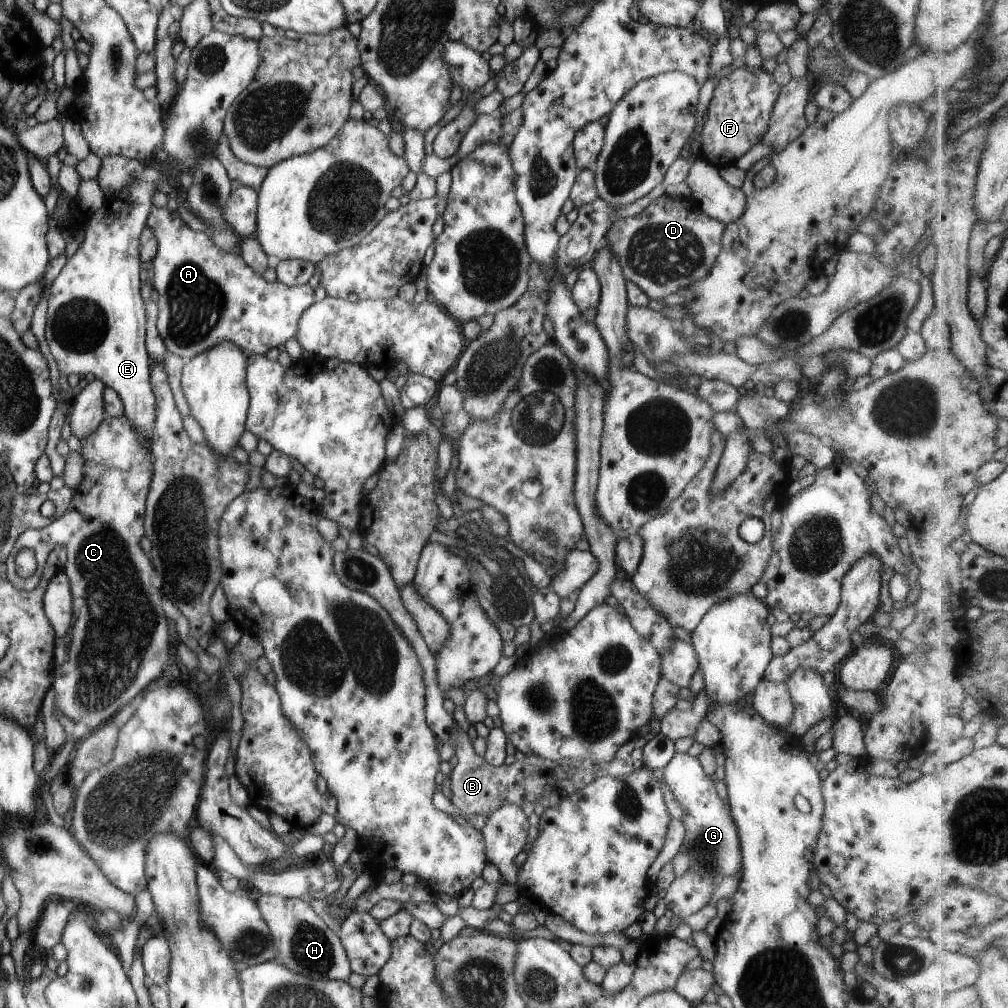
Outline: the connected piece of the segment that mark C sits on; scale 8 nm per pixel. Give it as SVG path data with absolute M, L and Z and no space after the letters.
M106 416L102 424L82 441L82 456L85 460L85 476L82 484L74 489L68 510L38 529L26 529L14 540L6 557L7 577L12 578L14 558L18 548L28 548L36 557L36 572L26 580L11 580L18 589L31 591L41 579L47 556L56 545L67 550L64 572L71 582L73 596L73 625L66 640L68 660L55 668L52 688L55 705L70 720L84 722L90 731L103 726L137 695L142 695L157 683L168 663L170 621L162 609L163 595L150 582L152 566L149 556L141 548L140 540L145 535L145 502L153 475L155 456L149 444L137 433L130 419L122 416Z

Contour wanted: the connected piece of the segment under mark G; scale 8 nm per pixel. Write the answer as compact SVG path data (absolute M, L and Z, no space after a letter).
M676 753L662 771L663 781L672 791L676 802L688 812L682 820L686 827L683 842L690 844L688 850L693 854L688 871L714 873L715 884L718 886L724 876L738 872L743 864L739 834L726 814L724 802L718 796L714 786L715 777L708 776L699 758L688 753Z

